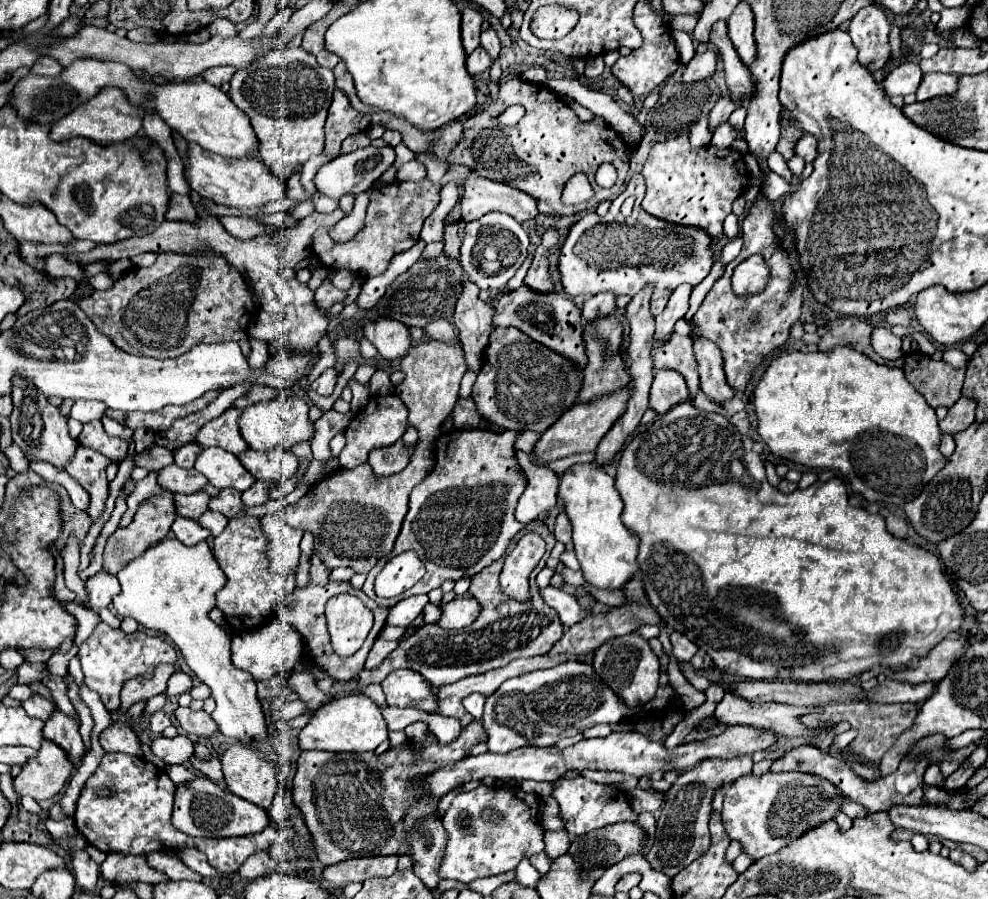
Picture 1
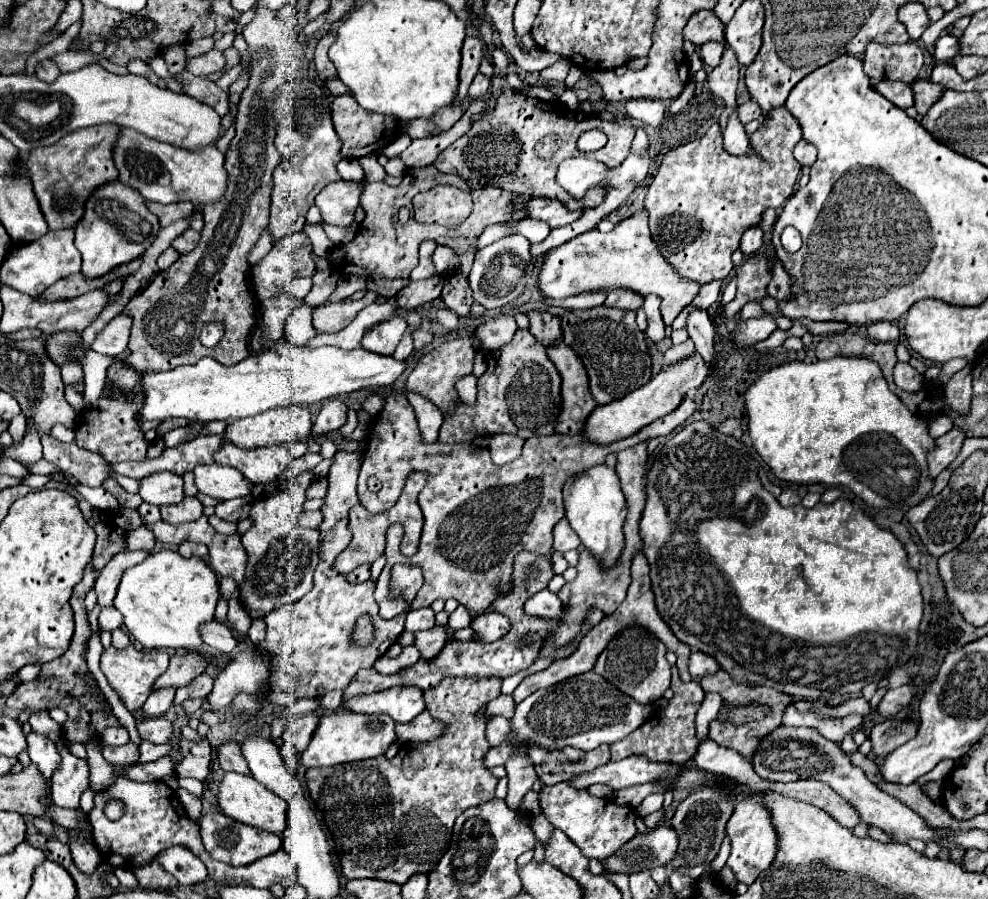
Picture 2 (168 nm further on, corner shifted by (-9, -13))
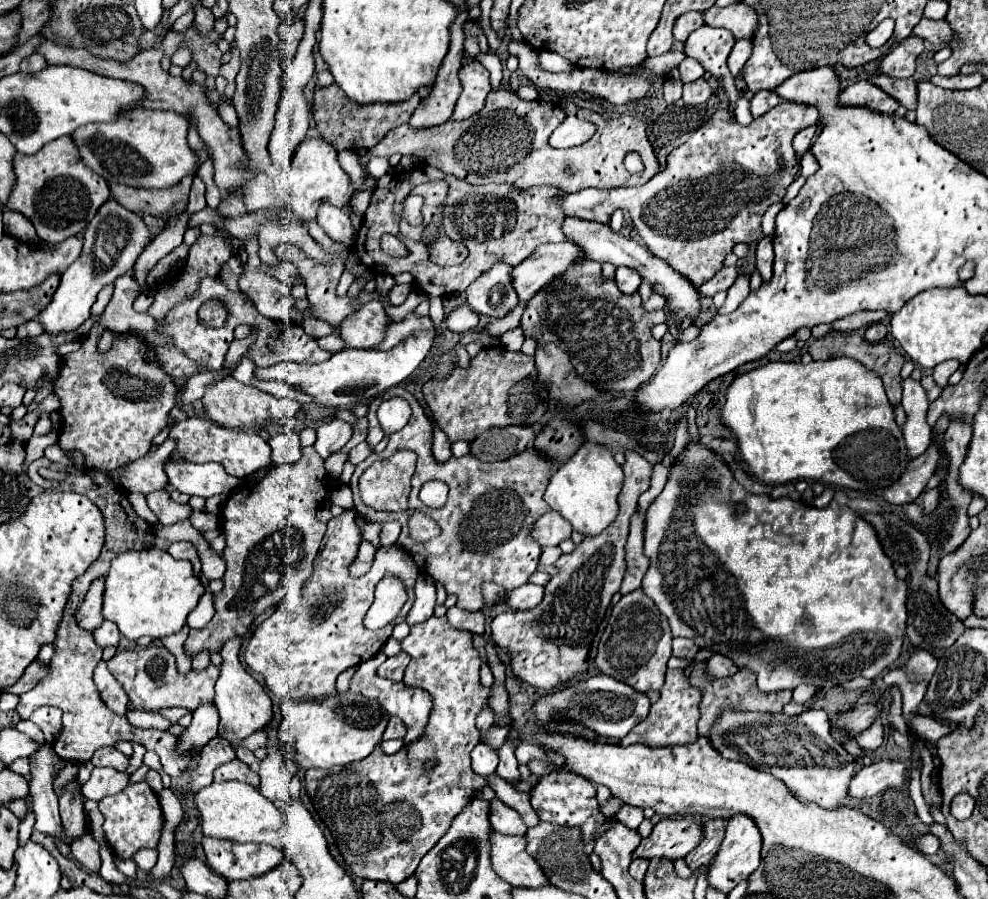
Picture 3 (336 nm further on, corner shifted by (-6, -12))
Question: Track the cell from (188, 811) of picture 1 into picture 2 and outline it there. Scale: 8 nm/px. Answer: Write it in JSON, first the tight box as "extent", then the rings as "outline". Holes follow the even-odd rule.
{"extent":[199,810,281,866],"outline":[[[211,810],[209,814],[201,816],[199,826],[201,826],[203,846],[211,854],[211,858],[233,864],[233,866],[251,864],[253,860],[259,860],[281,848],[281,840],[277,834],[265,832],[259,828],[249,828],[249,824],[237,824],[237,820],[229,820],[229,816],[225,816],[223,812],[217,812],[217,810]]]}

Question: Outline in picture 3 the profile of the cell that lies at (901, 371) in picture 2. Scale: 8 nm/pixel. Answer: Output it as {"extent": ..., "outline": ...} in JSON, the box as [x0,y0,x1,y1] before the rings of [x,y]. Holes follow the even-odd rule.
{"extent":[902,379,932,459],"outline":[[[904,379],[904,395],[902,405],[906,411],[906,423],[902,427],[902,435],[908,449],[908,459],[916,459],[916,455],[922,455],[932,441],[932,427],[926,423],[926,411],[928,411],[928,397],[922,385],[914,379]]]}

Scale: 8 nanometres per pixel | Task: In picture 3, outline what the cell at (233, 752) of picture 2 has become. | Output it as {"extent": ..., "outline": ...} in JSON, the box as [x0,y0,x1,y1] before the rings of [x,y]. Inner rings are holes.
{"extent":[214,759,260,787],"outline":[[[234,759],[234,761],[228,761],[228,763],[220,765],[214,771],[214,781],[216,783],[242,781],[242,783],[248,783],[248,785],[254,785],[254,787],[258,787],[258,783],[260,783],[258,773],[254,769],[250,769],[248,765],[244,765],[240,759]]]}

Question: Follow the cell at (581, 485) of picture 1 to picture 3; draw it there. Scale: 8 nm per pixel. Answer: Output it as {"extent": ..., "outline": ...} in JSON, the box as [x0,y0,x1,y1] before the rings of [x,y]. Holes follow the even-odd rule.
{"extent":[544,441,624,535],"outline":[[[584,441],[582,447],[550,477],[544,501],[572,523],[582,535],[602,533],[618,515],[618,493],[624,483],[622,467],[614,461],[608,447]]]}

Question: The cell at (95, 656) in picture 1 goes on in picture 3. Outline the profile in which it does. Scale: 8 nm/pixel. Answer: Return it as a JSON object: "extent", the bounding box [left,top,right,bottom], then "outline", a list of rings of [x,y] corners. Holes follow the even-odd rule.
{"extent":[108,645,220,711],"outline":[[[162,645],[142,651],[120,651],[108,661],[108,671],[126,689],[130,705],[146,711],[160,711],[162,707],[184,707],[188,711],[196,711],[200,705],[212,703],[214,683],[220,675],[220,669],[214,665],[208,665],[202,671],[190,669],[188,673],[176,673],[178,667],[174,655]]]}

